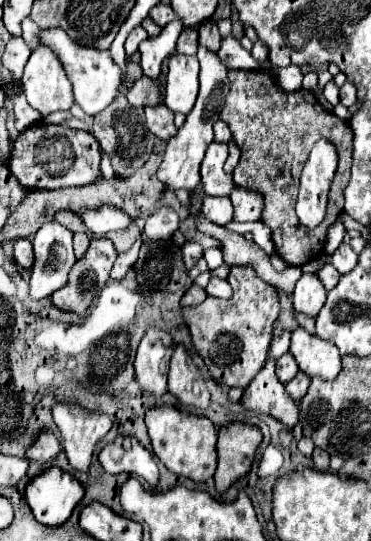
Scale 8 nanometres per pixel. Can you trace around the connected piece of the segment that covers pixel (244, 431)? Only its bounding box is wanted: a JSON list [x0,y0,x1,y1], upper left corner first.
[214,424,262,494]

